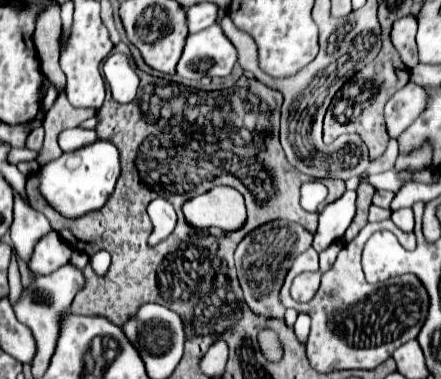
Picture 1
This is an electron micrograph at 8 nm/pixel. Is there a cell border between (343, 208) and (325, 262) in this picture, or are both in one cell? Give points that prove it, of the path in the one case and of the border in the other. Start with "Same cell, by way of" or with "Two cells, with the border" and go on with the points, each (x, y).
Two cells, with the border (318, 253), (321, 253), (323, 252), (323, 250), (329, 248), (329, 246), (333, 244), (333, 242), (342, 241)

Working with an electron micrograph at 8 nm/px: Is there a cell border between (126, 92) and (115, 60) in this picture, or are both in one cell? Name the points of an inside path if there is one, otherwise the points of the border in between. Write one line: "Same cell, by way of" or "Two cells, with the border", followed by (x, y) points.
Same cell, by way of (121, 64)

